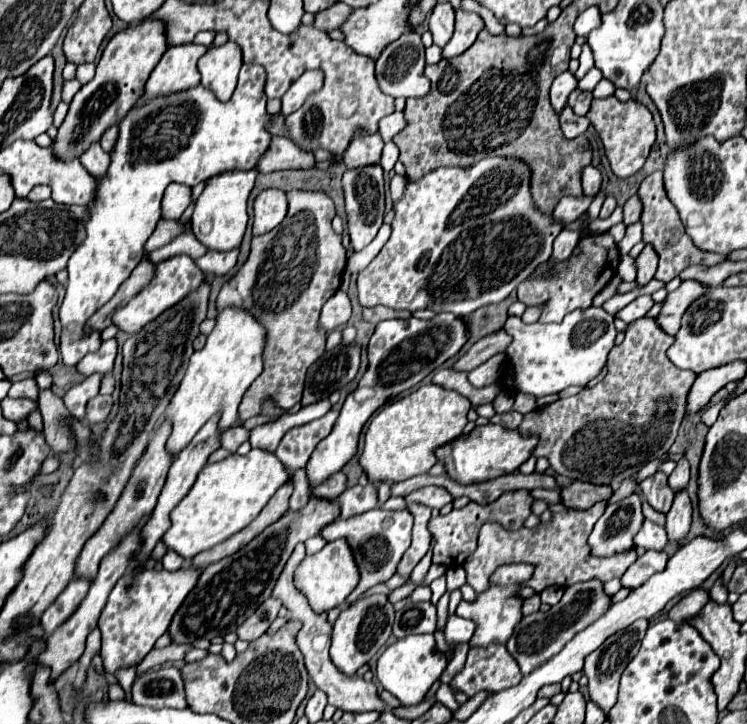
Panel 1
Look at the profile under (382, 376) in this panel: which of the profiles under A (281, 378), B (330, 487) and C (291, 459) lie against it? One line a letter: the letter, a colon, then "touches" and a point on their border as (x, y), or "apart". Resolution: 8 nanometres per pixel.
A: apart
B: touches (323, 482)
C: touches (322, 439)

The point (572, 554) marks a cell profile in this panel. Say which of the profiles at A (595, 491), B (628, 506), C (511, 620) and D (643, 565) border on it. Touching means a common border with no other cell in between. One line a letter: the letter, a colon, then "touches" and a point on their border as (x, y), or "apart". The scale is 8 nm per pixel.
A: touches (588, 508)
B: touches (590, 533)
C: touches (511, 563)
D: touches (628, 567)

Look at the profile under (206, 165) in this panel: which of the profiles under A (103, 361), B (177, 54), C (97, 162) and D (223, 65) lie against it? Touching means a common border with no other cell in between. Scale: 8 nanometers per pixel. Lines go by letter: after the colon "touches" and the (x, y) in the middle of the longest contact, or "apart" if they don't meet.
A: touches (90, 353)
B: touches (166, 95)
C: touches (107, 168)
D: touches (232, 93)

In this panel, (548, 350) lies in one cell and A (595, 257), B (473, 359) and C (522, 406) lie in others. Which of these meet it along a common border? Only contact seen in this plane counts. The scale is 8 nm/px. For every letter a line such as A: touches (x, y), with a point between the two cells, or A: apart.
A: touches (565, 316)
B: touches (510, 341)
C: touches (526, 393)

